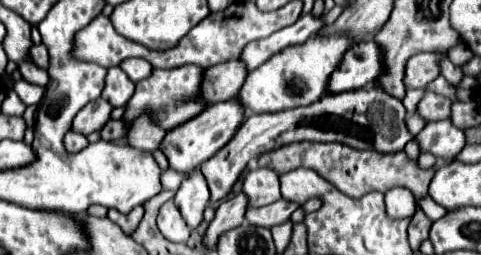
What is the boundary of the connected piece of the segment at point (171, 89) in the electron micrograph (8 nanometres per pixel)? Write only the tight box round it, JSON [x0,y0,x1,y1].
[124,65,204,131]

